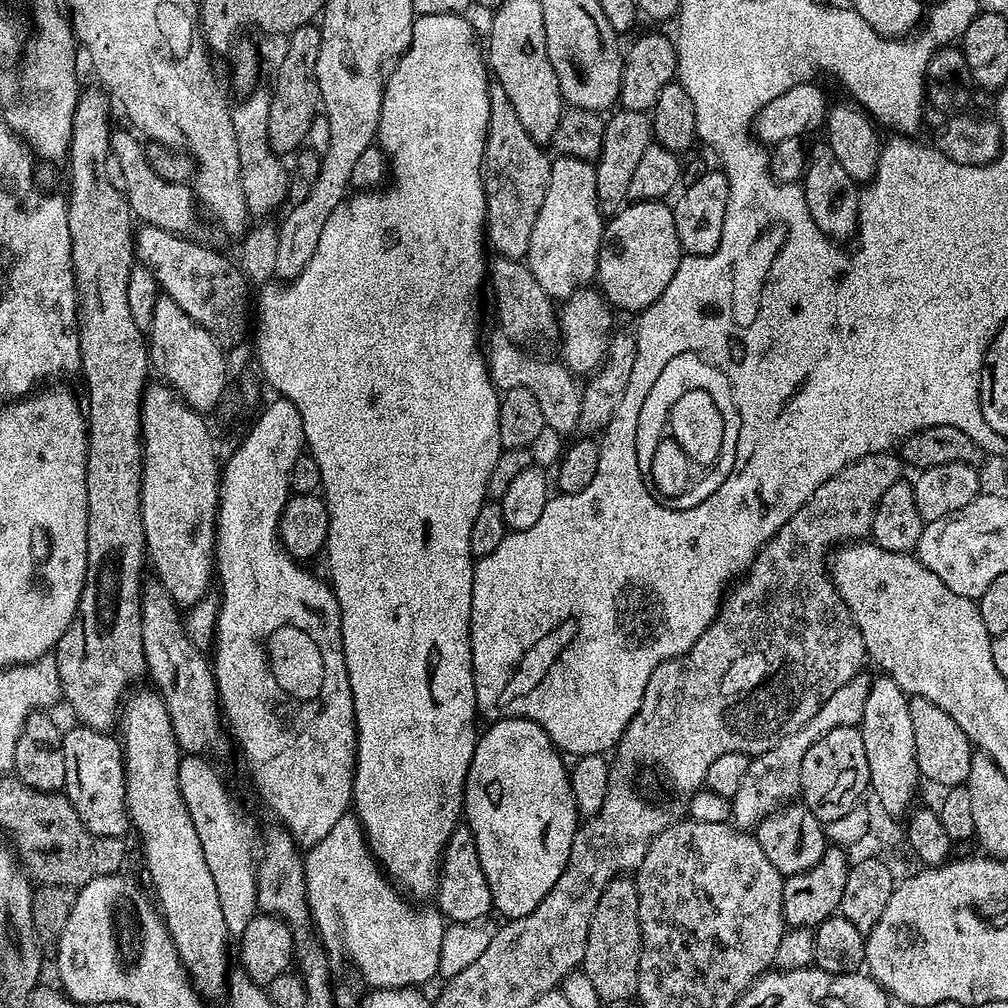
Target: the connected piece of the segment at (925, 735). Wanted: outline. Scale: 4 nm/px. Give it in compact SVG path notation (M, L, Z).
M913 696L908 701L910 706L910 722L914 726L914 750L918 754L918 770L925 781L941 784L941 789L961 787L967 781L972 769L974 745L968 739L962 726L942 710L942 706L934 706L921 696Z

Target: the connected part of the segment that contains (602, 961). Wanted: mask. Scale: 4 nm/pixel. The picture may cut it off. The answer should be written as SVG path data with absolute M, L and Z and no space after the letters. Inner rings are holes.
M622 875L609 882L606 890L602 890L602 898L598 898L598 906L594 906L586 938L582 972L597 990L601 1002L605 1005L624 1004L636 996L639 965L638 890L635 879Z

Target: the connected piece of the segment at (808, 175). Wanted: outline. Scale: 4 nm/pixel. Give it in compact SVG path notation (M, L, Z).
M827 142L811 145L808 157L808 167L804 169L802 187L806 206L810 210L810 218L822 230L822 234L829 240L837 242L851 241L860 226L860 193L857 181L846 174L842 162L834 158Z

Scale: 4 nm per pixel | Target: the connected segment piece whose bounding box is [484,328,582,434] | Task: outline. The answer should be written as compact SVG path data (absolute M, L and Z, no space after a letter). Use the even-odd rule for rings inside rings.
M491 329L491 333L485 337L484 353L485 364L488 368L488 373L491 376L492 384L502 392L510 389L526 389L530 390L530 394L534 394L534 399L537 400L538 406L542 410L542 418L544 419L544 427L550 430L558 430L561 434L575 433L577 431L576 423L578 422L578 414L582 414L582 384L579 379L571 372L562 362L554 360L534 360L532 357L525 354L523 347L513 343L512 340L502 334L497 329Z

